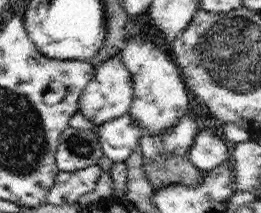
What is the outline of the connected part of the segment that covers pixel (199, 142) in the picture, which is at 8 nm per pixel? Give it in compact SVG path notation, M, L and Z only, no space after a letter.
M210 127L200 130L190 146L186 160L192 162L202 171L210 170L228 160L227 143L217 136L218 133Z

